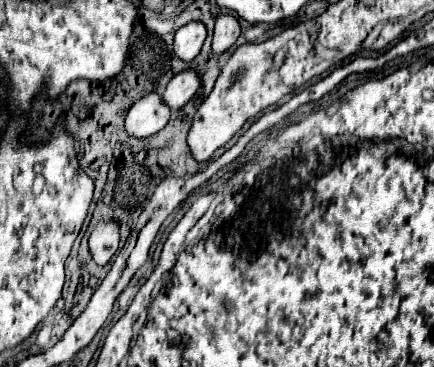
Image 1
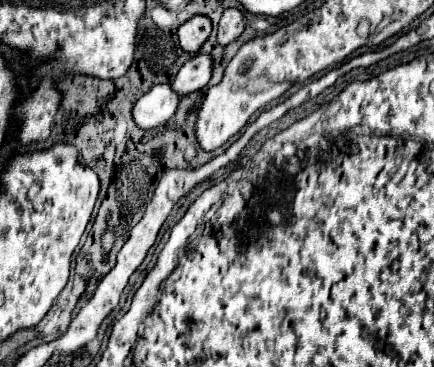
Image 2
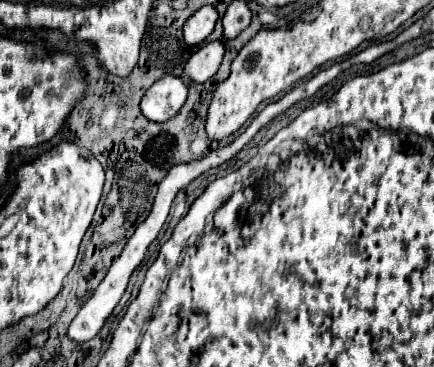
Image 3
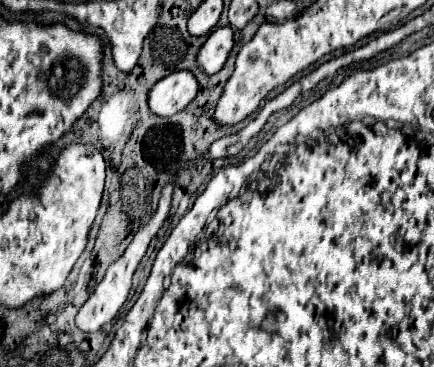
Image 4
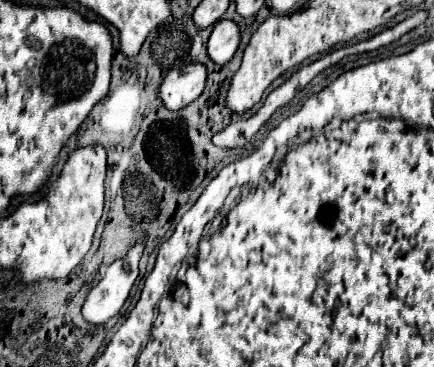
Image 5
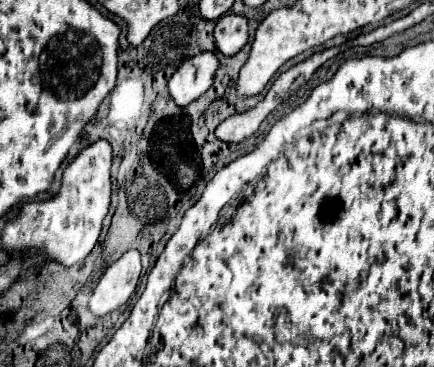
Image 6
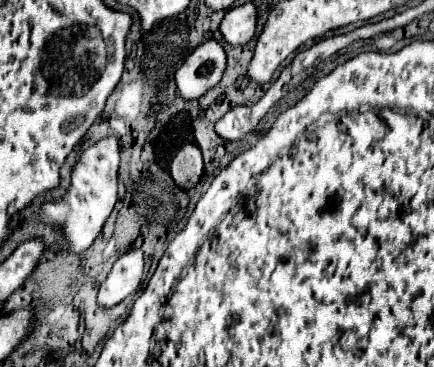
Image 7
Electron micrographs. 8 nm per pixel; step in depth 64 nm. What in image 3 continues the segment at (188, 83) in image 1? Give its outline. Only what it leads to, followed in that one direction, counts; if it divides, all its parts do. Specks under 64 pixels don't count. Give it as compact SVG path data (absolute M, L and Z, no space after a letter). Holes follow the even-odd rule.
M220 38L220 40L204 44L202 48L198 48L190 56L182 76L188 82L196 82L196 84L208 82L218 72L224 54L226 54L226 38Z

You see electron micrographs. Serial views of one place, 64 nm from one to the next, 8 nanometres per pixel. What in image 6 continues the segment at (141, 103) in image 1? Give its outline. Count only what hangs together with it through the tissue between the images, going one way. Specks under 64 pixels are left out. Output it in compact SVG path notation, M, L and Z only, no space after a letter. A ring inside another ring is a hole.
M216 50L200 52L188 58L170 78L170 96L178 106L186 106L200 98L212 84L216 70L220 66L220 56Z

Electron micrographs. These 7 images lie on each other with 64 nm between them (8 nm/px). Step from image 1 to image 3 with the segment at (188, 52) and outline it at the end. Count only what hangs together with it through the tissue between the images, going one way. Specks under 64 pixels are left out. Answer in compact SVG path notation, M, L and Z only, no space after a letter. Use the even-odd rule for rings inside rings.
M212 4L202 6L196 14L192 14L184 24L184 40L190 46L202 44L214 30L214 24L218 20L218 10Z

